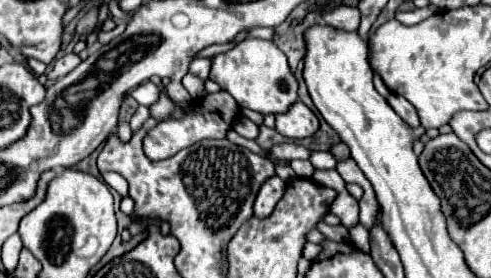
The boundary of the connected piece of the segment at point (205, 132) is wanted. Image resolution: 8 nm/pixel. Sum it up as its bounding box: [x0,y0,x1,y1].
[143,91,239,161]

